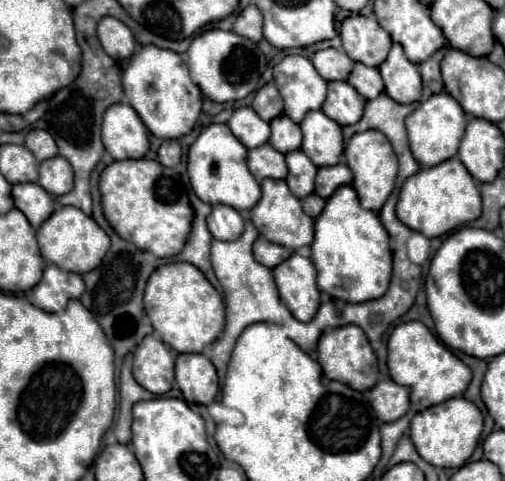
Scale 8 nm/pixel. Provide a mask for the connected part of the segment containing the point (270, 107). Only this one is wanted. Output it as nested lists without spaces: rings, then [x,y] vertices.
[[[274,82],[264,84],[256,92],[254,102],[252,102],[252,108],[266,122],[270,122],[274,116],[280,116],[282,114],[282,96],[278,94],[278,88],[276,88]]]

